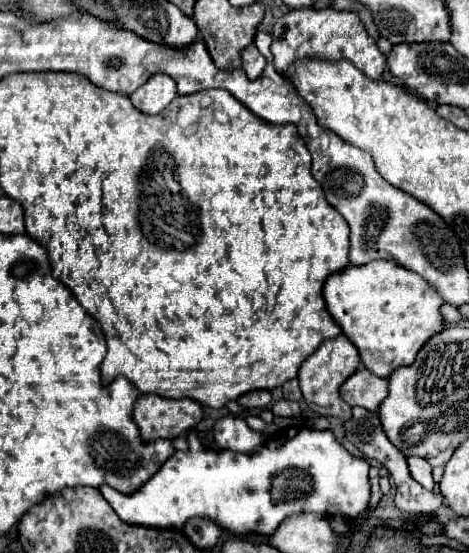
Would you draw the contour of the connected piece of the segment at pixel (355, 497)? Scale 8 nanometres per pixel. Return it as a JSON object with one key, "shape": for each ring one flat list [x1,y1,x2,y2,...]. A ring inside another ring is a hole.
{"shape":[[287,428,273,438,269,438,263,446,259,446,253,454,231,452,231,450,209,450,201,444,199,436,191,432,187,436,187,450,175,450,175,454,159,468,159,474,147,482,147,486,139,486,137,494,119,494,109,486,99,486,99,492,115,510,115,514,129,524,153,526,153,528,183,528,189,518,205,516,215,520,221,528,235,534,273,534,281,520,295,512,317,512,321,516,327,514,343,514,349,518,359,516,367,510,367,502,371,496,369,490,369,464,361,458,351,456,333,436,331,430,313,430,313,428]]}

